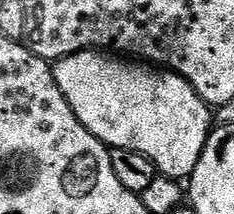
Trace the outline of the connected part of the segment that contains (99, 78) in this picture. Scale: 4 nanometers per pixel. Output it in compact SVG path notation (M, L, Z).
M103 49L78 51L75 55L58 60L53 70L65 101L69 101L73 113L77 113L77 121L81 121L81 125L85 125L93 137L106 143L108 148L133 149L149 157L158 174L180 181L190 180L213 130L213 111L195 92L193 85L189 85L189 81L169 70L156 69L139 61L128 61Z

